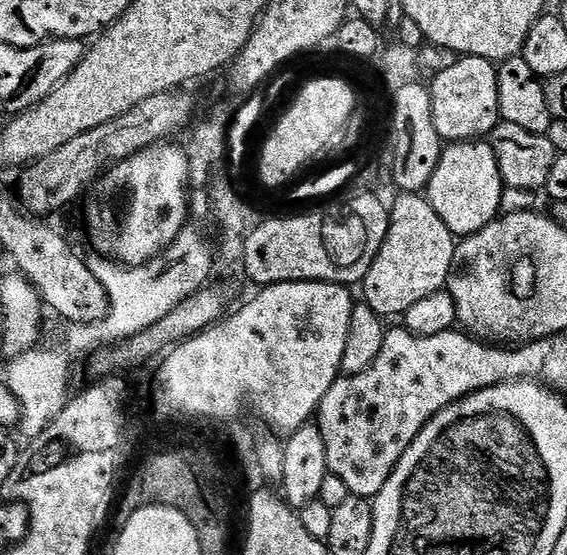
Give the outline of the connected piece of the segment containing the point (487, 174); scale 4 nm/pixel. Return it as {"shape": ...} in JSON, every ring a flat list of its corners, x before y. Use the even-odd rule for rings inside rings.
{"shape":[[454,141,443,146,442,156,432,173,424,195,455,236,462,237,462,235,477,236,488,224,499,218,498,206,502,203,502,191,504,192,504,184,493,146,486,141]]}

